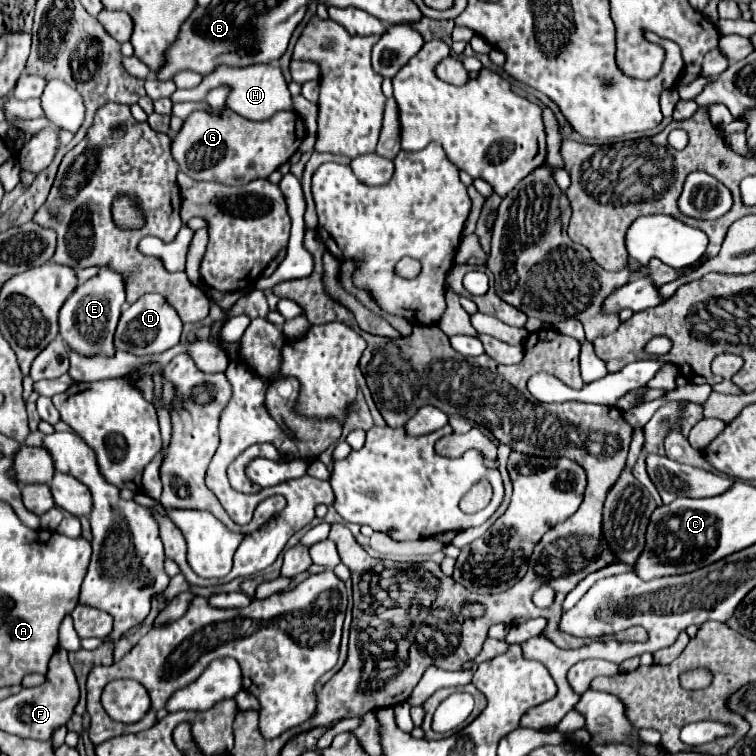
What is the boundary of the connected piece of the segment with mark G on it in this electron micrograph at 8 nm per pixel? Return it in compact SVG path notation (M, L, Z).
M222 107L220 111L194 111L184 121L180 133L172 139L172 155L184 171L194 181L218 181L224 185L244 185L252 179L266 179L272 171L276 171L282 163L290 161L290 157L298 151L306 135L306 127L302 117L296 111L280 111L266 121L250 121L242 115L236 115L230 107Z

